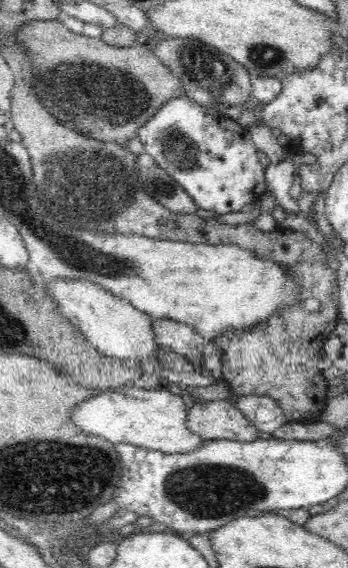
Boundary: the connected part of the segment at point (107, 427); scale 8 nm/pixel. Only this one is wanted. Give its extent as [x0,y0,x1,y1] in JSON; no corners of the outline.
[74,386,207,455]

